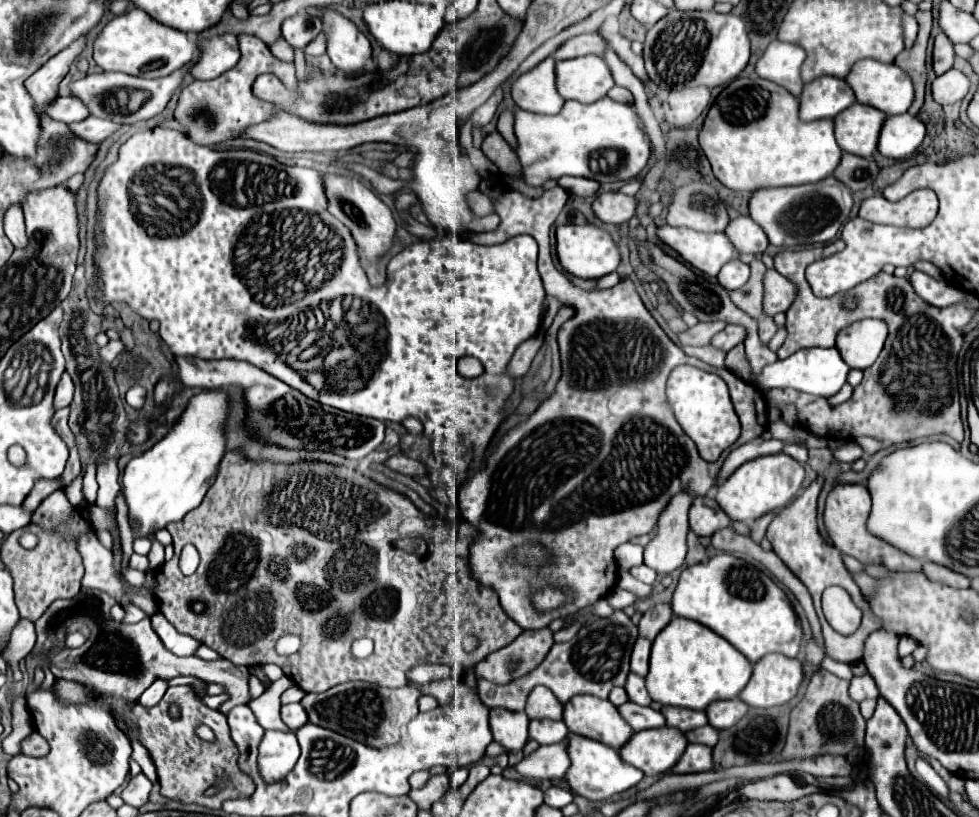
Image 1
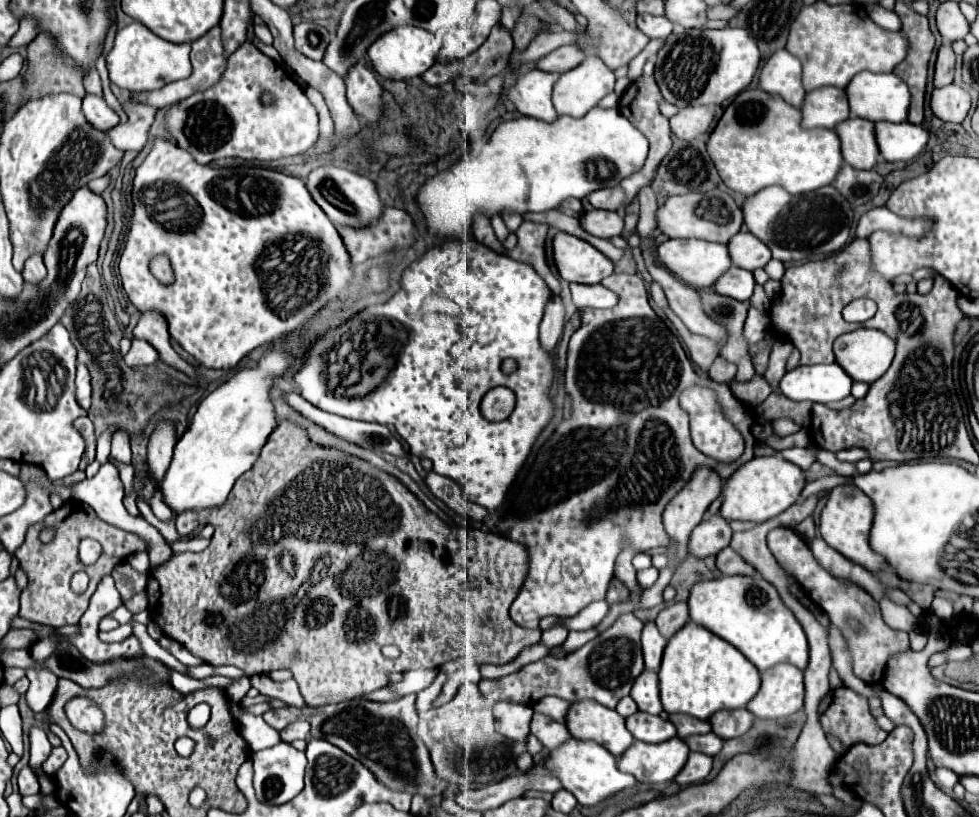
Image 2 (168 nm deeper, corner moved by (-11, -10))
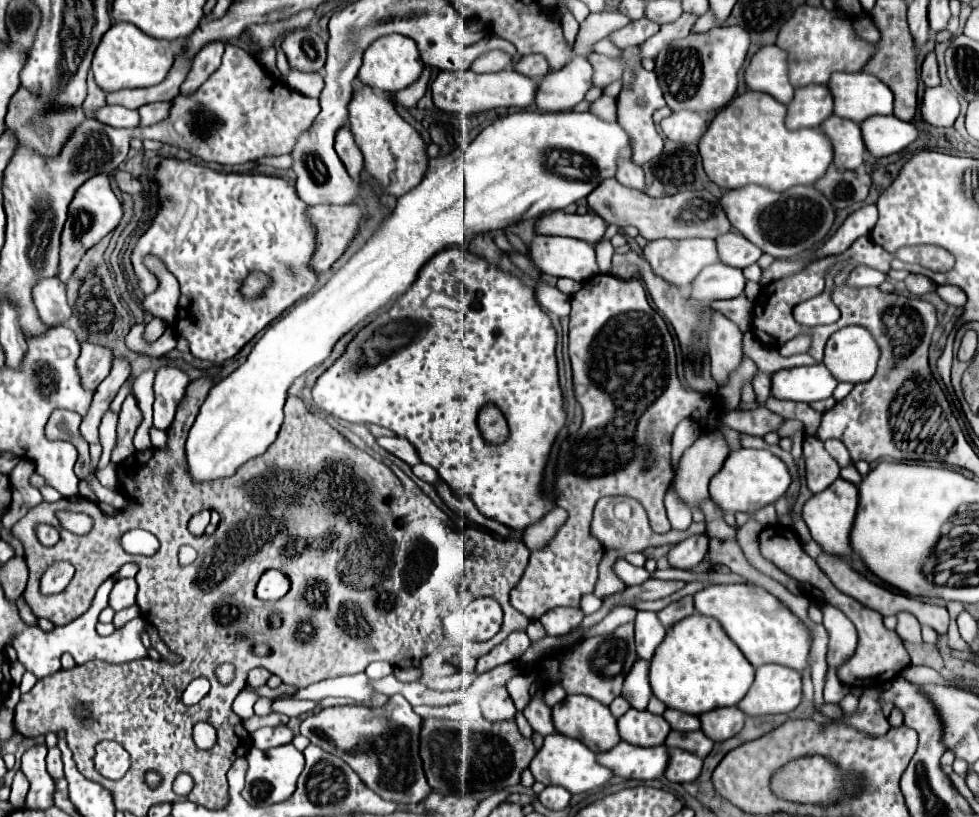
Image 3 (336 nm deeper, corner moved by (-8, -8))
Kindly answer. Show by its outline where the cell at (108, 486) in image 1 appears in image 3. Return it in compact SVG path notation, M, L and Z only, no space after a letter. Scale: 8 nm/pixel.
M106 411L102 417L102 425L100 425L102 455L97 469L103 469L111 461L112 449L116 447L116 419L118 419L118 415L114 415L110 411Z

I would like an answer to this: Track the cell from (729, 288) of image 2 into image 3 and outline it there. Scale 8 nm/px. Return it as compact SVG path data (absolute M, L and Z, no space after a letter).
M714 263L702 269L690 287L690 295L698 301L710 303L714 299L734 299L744 293L746 279L740 269L724 263Z

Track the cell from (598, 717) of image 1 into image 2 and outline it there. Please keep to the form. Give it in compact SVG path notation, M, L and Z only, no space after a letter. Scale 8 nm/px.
M591 699L571 703L569 713L565 715L565 725L575 739L591 739L615 757L633 743L633 735L625 727L625 719L617 715L615 709L603 707Z

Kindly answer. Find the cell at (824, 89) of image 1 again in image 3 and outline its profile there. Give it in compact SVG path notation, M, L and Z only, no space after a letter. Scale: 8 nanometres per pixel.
M806 85L796 89L794 99L788 105L786 127L820 127L826 117L834 113L834 97L826 85Z

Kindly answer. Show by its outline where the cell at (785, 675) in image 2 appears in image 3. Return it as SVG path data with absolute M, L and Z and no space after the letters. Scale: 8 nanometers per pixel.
M762 665L738 707L746 715L790 713L802 699L802 675L784 665Z

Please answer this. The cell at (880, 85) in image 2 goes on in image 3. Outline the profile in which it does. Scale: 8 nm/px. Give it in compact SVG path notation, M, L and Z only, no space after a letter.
M834 73L828 83L834 95L834 115L862 123L870 115L892 115L894 95L870 73Z

